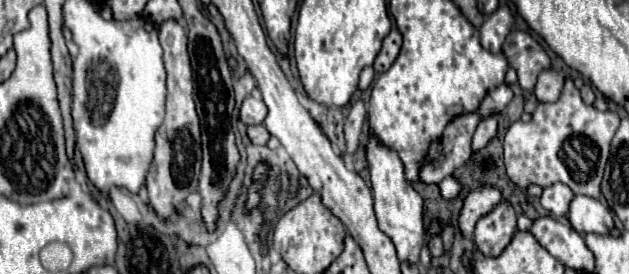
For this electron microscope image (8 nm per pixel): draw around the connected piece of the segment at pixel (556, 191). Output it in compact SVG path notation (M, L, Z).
M554 184L544 188L542 196L540 196L540 204L556 218L564 218L568 216L570 210L570 202L572 202L574 194L566 184Z

